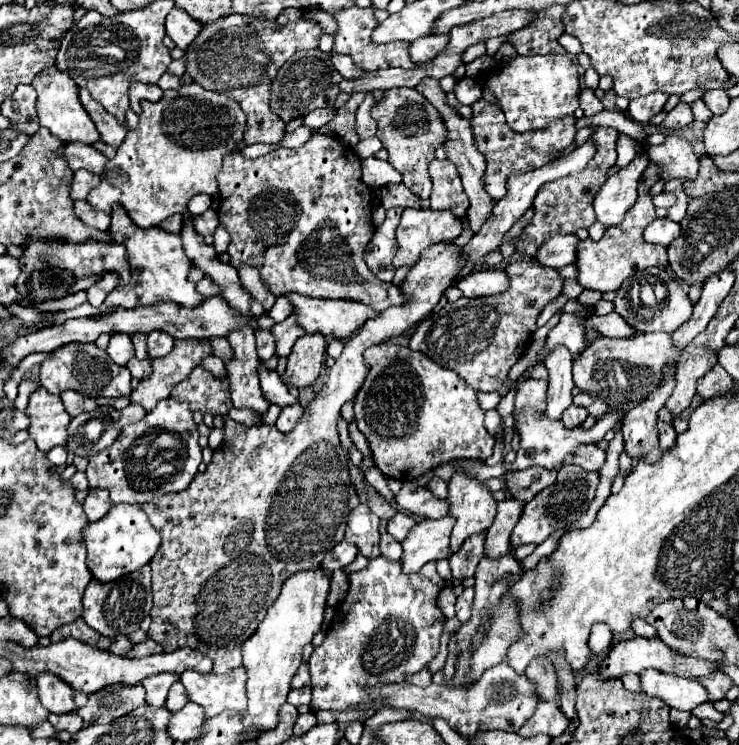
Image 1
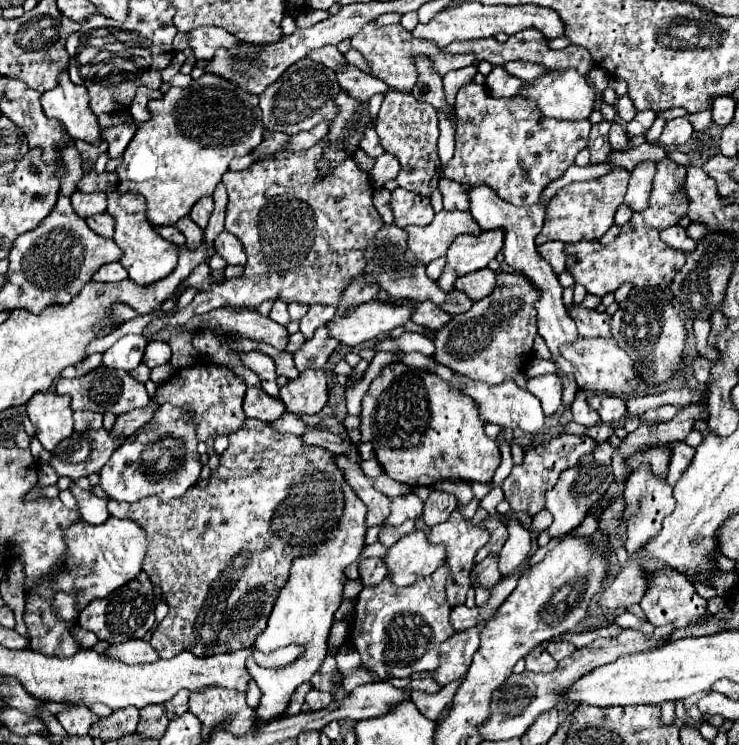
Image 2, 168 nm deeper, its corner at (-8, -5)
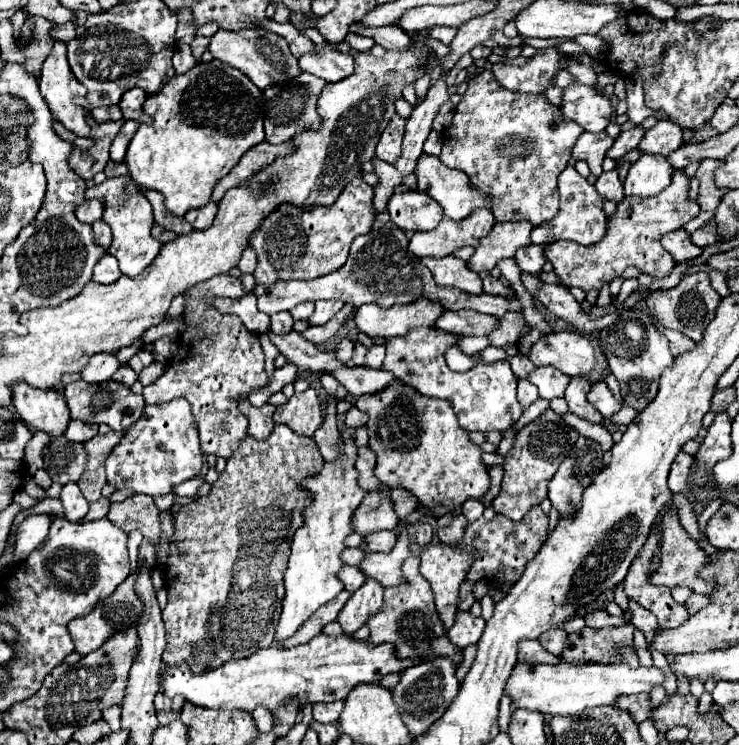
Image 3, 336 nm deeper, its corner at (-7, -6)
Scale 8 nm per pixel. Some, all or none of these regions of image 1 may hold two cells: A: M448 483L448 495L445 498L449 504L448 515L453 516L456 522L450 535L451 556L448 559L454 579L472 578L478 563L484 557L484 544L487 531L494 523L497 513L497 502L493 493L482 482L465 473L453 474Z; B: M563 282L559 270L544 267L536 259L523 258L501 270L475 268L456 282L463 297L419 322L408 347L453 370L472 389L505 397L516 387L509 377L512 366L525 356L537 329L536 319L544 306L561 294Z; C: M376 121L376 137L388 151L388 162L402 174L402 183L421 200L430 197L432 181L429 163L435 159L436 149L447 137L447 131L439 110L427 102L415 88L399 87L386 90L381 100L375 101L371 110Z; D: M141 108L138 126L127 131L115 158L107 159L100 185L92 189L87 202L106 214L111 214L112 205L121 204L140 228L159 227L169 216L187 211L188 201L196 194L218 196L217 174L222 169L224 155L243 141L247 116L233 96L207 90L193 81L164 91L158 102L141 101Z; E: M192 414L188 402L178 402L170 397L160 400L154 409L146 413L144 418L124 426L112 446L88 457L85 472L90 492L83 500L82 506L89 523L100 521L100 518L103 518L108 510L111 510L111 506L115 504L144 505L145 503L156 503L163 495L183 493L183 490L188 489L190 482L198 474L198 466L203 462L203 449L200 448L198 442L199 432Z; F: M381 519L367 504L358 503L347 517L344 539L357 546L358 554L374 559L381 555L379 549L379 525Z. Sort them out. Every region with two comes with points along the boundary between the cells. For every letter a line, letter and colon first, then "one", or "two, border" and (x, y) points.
A: two, border (486, 531), (473, 533), (451, 555)
B: two, border (503, 269), (508, 279), (508, 285), (502, 292), (473, 298), (462, 297)
C: one
D: one
E: two, border (90, 489), (96, 487), (104, 488), (108, 492), (112, 505)
F: one

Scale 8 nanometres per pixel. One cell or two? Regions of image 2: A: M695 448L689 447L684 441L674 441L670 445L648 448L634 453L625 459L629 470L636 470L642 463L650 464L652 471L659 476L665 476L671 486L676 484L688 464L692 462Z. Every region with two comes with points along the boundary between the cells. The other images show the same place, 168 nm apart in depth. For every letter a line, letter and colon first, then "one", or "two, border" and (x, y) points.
A: two, border (670, 445), (668, 461), (666, 476)

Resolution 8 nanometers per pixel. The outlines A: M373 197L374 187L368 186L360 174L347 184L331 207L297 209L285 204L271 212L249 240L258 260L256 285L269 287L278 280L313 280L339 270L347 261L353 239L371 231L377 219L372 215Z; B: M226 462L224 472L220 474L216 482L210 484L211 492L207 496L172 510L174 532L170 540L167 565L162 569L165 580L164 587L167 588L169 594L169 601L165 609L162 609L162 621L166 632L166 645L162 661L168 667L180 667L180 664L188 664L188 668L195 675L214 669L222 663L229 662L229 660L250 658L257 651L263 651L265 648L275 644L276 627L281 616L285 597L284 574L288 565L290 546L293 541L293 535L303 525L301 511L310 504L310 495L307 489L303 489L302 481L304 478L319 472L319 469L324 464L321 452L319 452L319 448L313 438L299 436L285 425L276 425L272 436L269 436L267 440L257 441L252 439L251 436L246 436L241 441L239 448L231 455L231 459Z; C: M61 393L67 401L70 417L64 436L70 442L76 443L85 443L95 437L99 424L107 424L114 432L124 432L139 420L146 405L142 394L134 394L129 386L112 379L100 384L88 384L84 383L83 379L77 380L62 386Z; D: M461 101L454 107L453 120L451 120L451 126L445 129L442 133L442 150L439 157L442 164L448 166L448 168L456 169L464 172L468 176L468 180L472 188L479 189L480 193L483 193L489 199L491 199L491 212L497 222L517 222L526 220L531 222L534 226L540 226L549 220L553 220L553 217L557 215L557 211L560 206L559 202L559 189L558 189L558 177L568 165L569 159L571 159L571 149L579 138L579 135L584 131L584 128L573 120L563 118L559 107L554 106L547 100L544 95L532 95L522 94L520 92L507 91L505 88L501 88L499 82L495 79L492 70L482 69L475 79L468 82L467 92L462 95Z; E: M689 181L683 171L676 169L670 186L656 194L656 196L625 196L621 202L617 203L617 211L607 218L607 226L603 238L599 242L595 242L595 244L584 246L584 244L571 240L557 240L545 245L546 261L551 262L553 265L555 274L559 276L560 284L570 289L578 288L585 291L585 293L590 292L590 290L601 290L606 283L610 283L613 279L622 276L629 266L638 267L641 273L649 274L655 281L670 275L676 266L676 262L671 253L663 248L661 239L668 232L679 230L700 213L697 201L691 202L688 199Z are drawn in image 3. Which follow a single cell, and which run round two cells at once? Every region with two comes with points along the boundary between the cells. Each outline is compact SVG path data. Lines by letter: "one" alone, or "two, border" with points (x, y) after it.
A: one
B: one
C: two, border (70, 420), (77, 419), (98, 424)
D: one
E: one

